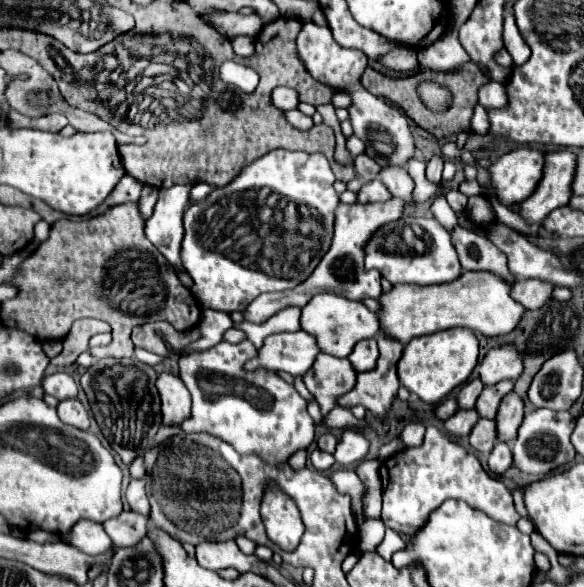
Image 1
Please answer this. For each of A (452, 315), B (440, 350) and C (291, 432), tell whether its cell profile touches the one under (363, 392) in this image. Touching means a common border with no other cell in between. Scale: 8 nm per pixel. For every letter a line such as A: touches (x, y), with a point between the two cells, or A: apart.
A: touches (392, 337)
B: touches (396, 366)
C: apart

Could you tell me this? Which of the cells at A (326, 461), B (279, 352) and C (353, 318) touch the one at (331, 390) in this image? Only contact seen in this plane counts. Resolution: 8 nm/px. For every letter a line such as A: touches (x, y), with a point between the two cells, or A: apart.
A: apart
B: touches (311, 366)
C: touches (334, 355)

